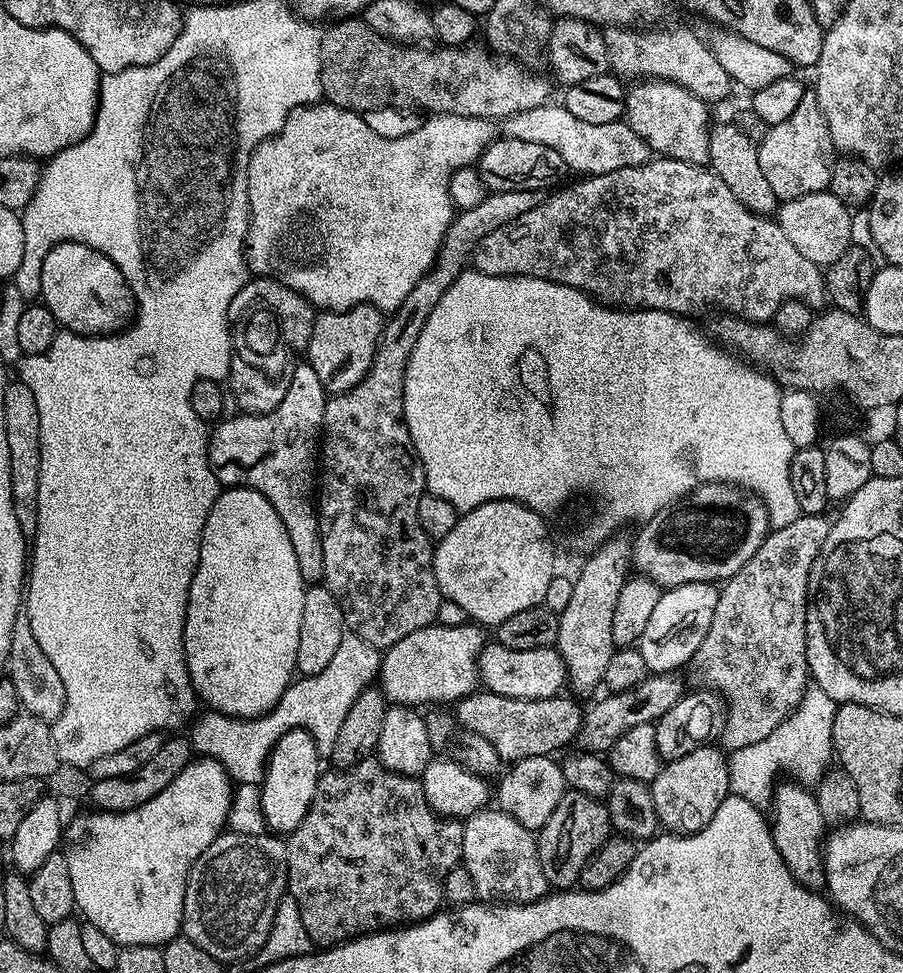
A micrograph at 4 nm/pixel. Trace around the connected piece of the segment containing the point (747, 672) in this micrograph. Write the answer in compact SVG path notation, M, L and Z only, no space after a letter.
M799 515L794 522L781 528L772 528L758 546L754 558L738 570L730 579L723 581L720 597L714 606L714 618L702 646L692 656L691 671L696 671L705 689L712 689L723 697L726 705L723 730L718 737L723 751L733 753L745 749L770 734L794 712L810 687L810 673L806 658L806 610L808 609L808 583L813 562L822 550L822 542L832 529L827 515Z

